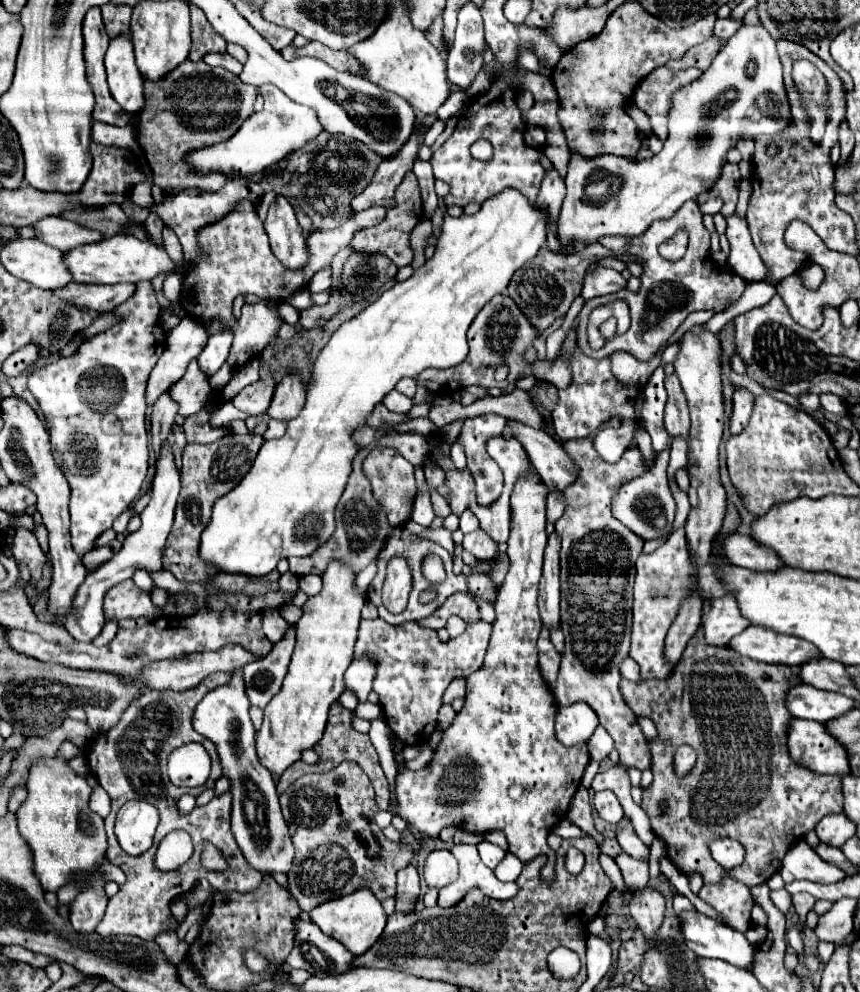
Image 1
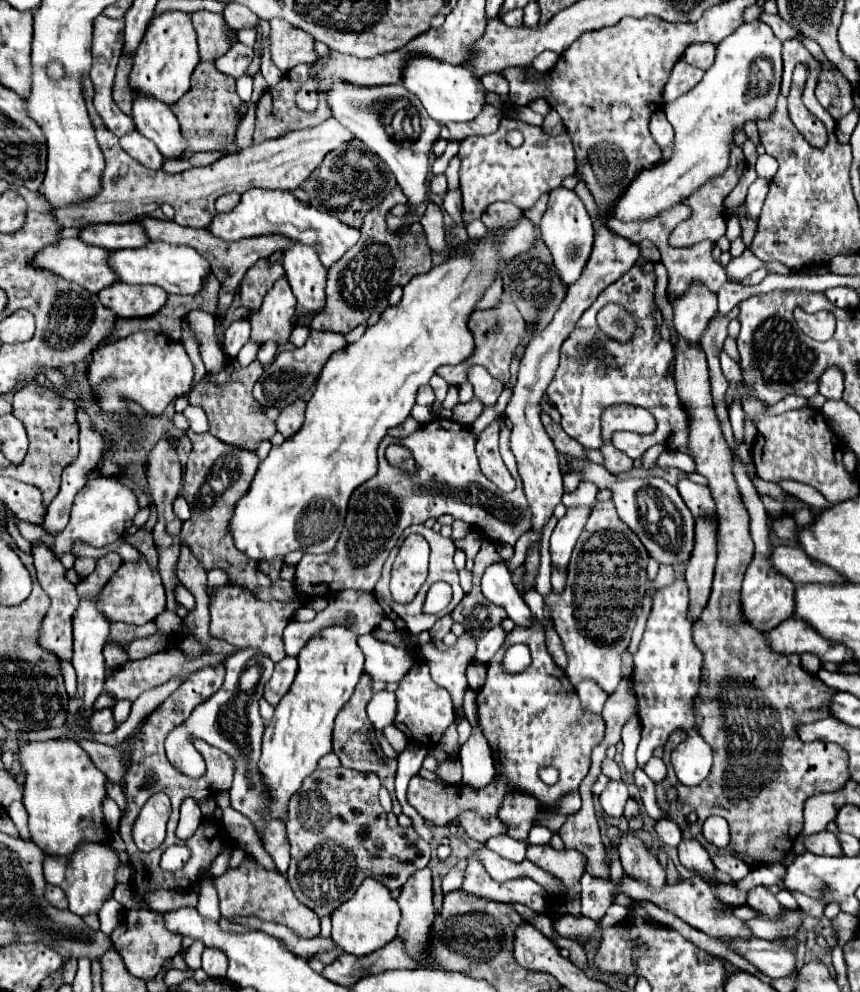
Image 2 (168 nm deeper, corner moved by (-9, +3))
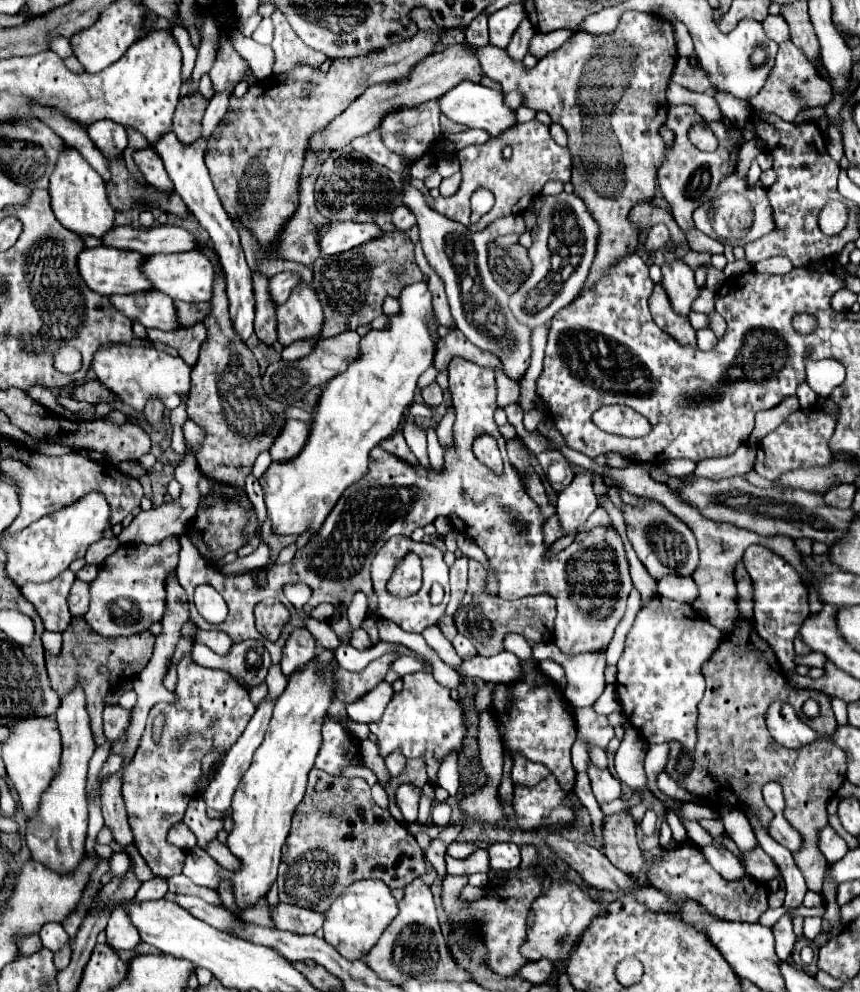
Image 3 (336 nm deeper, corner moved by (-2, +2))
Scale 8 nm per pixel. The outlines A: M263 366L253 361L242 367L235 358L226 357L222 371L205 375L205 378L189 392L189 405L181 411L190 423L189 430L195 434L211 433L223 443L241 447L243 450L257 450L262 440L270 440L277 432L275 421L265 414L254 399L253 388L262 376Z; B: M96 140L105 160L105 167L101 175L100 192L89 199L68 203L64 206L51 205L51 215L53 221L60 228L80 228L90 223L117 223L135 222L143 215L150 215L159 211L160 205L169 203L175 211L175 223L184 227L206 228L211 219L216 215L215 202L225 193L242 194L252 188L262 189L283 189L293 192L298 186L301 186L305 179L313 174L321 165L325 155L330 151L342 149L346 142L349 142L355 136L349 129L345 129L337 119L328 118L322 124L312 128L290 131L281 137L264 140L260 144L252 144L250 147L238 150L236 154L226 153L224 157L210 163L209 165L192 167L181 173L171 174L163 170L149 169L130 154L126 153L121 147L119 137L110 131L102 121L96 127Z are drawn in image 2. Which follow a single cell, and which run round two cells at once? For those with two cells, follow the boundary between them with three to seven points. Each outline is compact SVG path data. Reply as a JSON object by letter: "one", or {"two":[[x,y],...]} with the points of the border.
{"A":{"two":[[190,404],[199,405],[202,408],[209,431]]},"B":"one"}

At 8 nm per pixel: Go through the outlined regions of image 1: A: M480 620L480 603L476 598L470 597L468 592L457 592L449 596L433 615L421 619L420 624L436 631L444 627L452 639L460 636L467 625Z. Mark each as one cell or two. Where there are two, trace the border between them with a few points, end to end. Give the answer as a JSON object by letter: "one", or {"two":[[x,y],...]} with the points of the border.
{"A":{"two":[[466,625],[459,617],[452,615],[446,621],[445,626]]}}

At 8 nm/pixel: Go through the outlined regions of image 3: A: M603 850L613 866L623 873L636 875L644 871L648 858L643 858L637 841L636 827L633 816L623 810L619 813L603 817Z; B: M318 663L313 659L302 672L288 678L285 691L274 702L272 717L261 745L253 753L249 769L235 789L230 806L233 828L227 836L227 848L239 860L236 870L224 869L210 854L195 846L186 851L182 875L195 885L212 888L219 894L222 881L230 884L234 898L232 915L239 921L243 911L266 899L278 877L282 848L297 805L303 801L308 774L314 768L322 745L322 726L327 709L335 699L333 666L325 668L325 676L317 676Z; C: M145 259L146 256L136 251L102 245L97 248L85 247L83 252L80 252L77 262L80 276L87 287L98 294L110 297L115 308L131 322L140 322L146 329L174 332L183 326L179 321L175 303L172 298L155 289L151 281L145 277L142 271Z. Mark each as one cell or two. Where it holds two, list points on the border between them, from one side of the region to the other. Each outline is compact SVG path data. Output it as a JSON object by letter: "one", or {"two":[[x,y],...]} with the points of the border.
{"A":"one","B":"one","C":{"two":[[156,290],[132,293],[109,296]]}}

